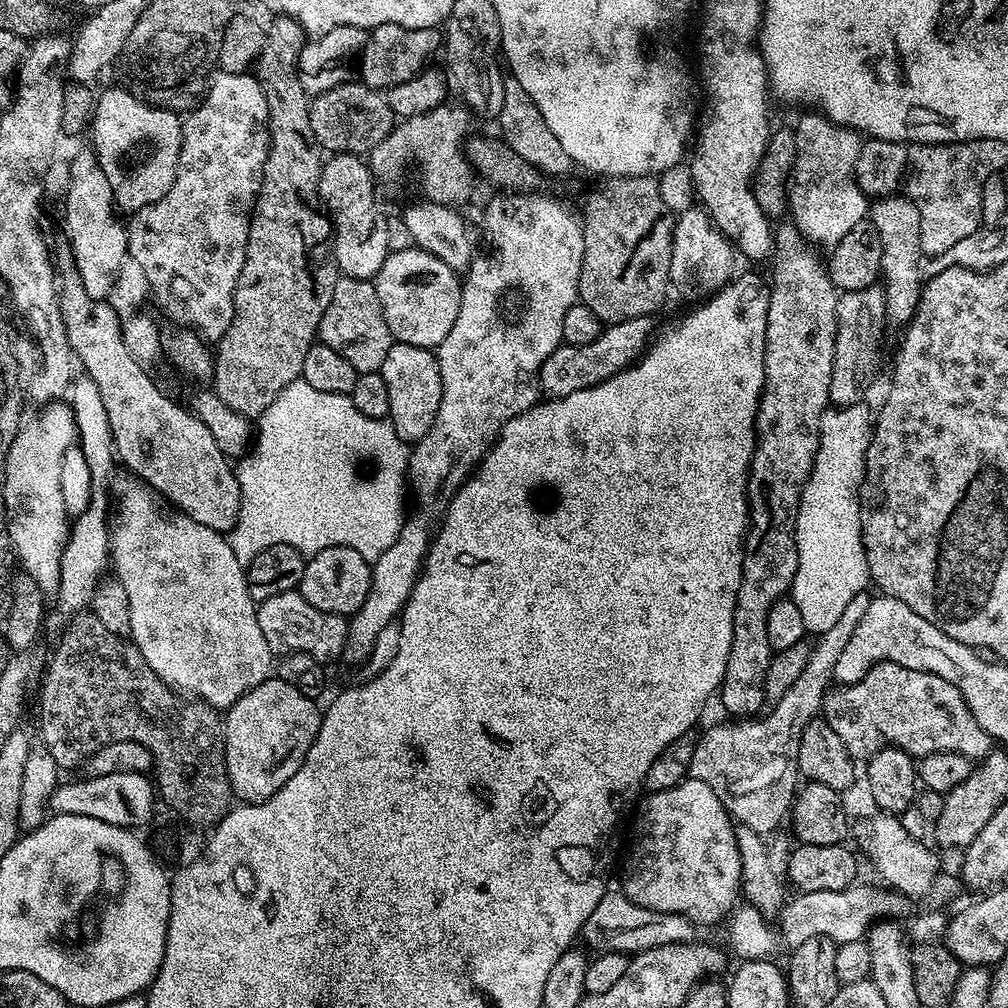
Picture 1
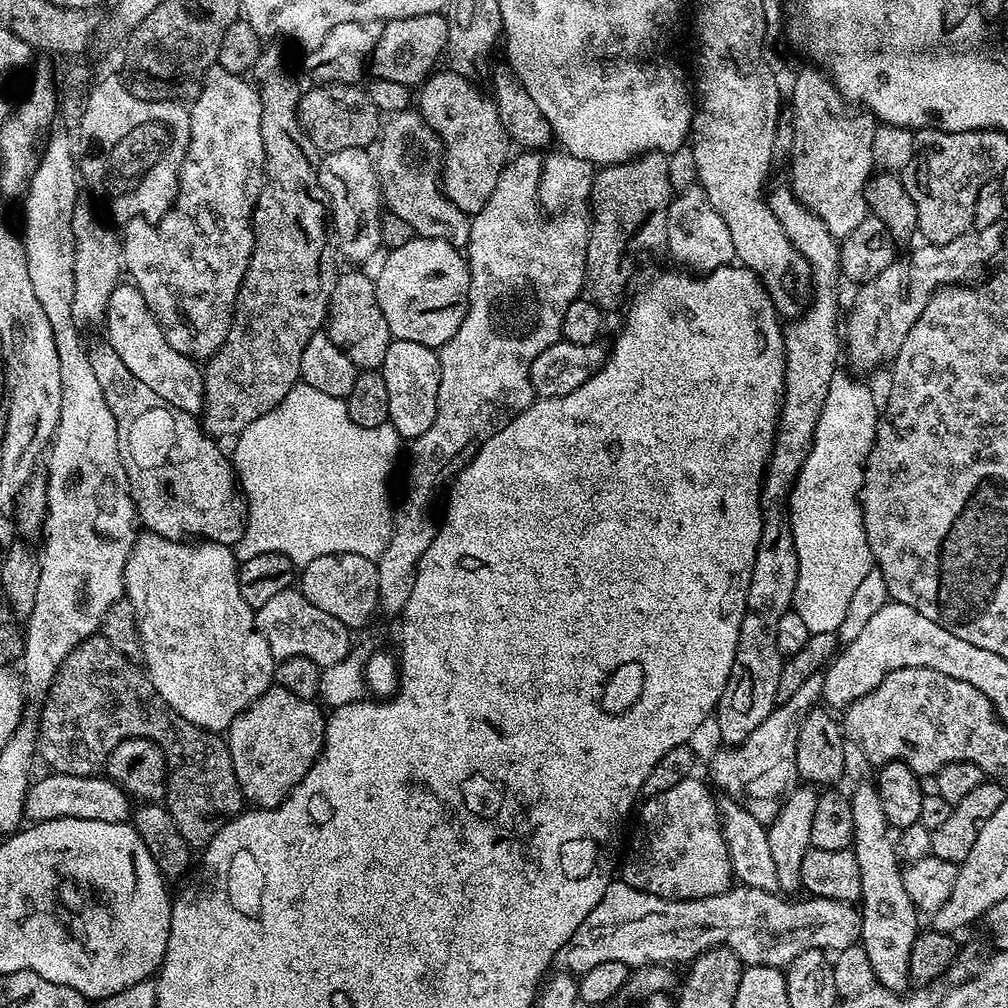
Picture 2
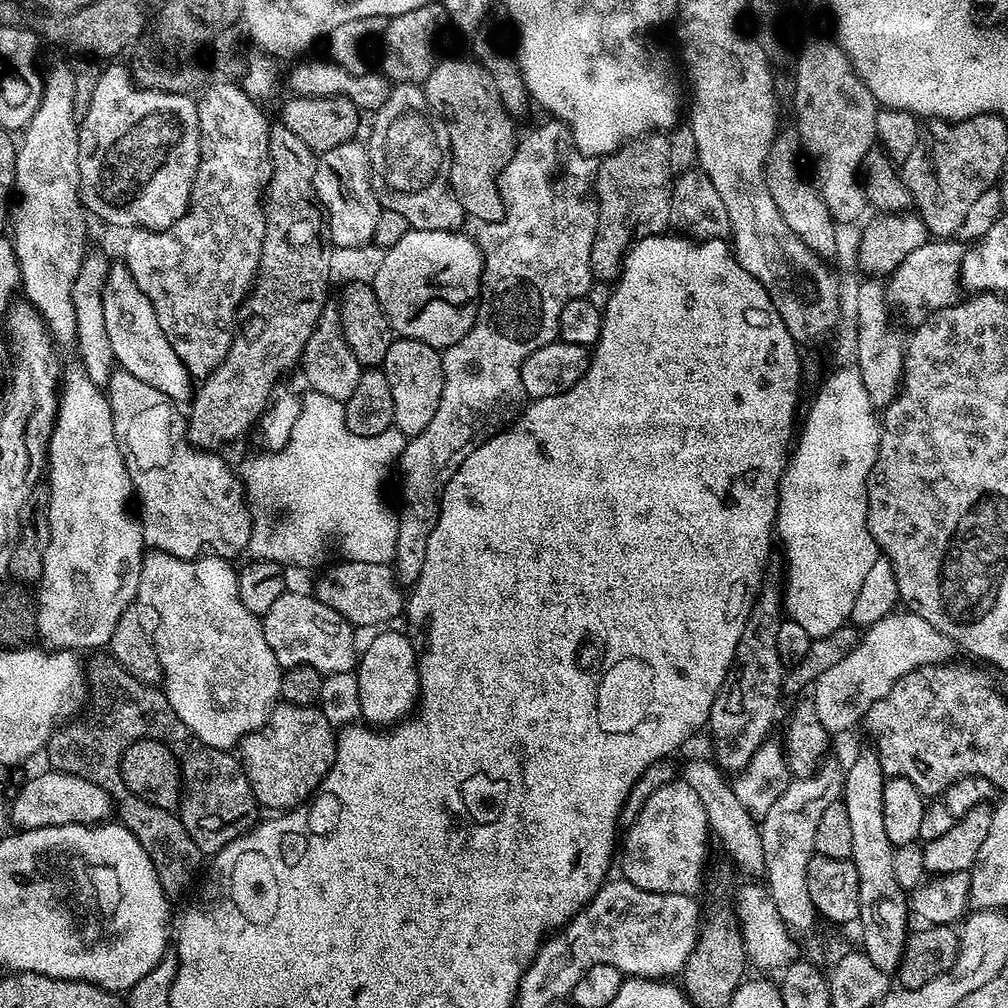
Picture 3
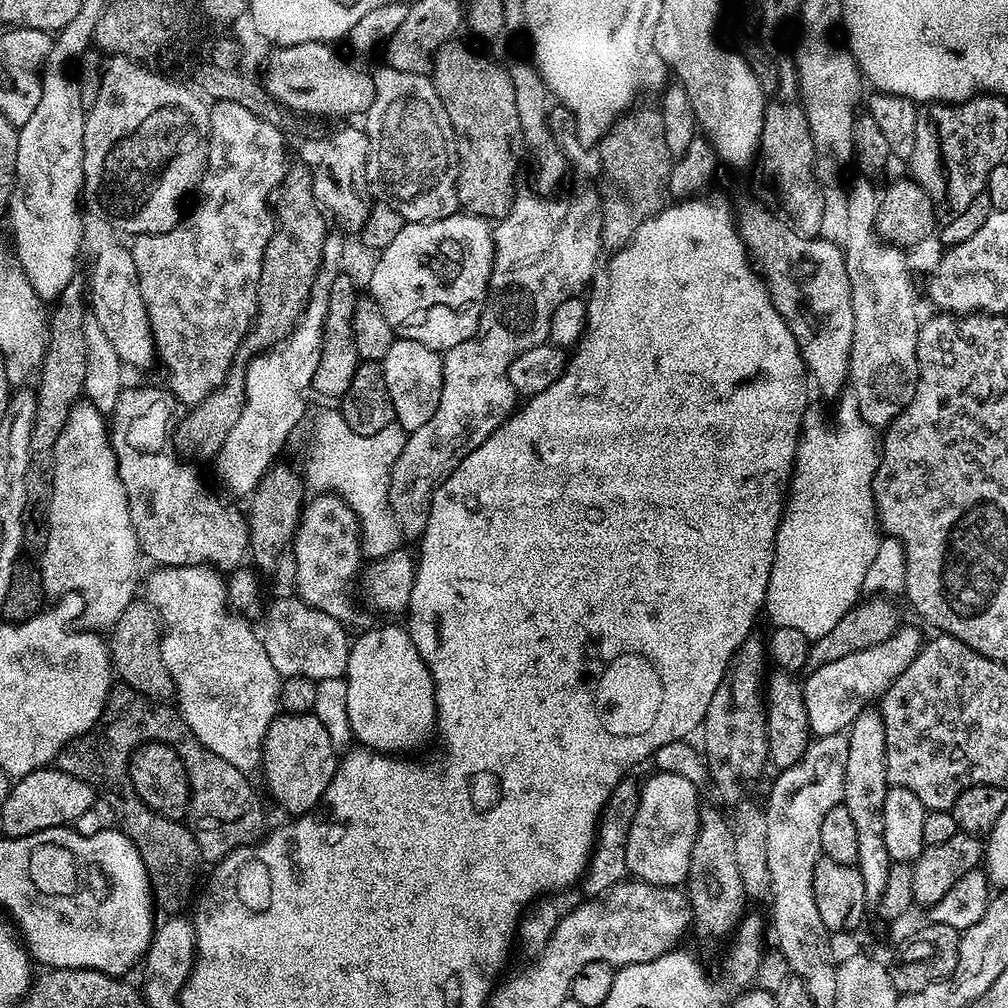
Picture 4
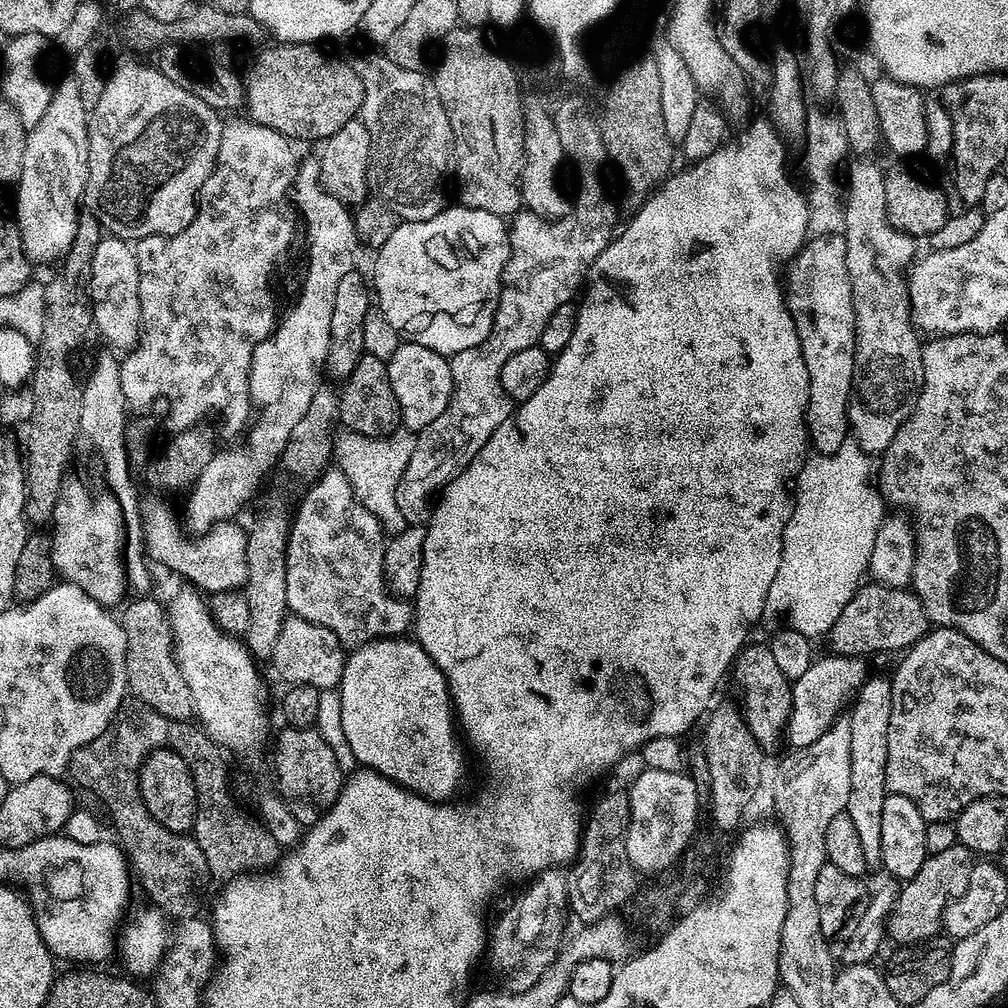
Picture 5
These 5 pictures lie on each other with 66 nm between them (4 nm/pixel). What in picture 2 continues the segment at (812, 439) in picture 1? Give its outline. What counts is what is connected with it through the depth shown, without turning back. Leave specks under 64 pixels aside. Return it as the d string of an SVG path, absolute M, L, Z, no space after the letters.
M790 187L772 189L766 196L774 218L781 223L782 230L790 238L791 244L812 271L810 303L803 313L791 321L792 325L784 328L784 401L780 404L780 416L776 420L776 441L772 443L772 453L768 455L768 463L764 470L764 478L760 485L760 508L764 512L762 534L758 542L758 550L752 567L752 577L748 587L748 601L744 607L742 626L738 630L738 646L734 654L734 666L730 670L730 678L722 690L722 698L716 703L714 724L720 727L720 736L725 745L735 746L743 743L750 734L766 721L772 709L778 704L785 657L778 650L778 622L782 614L792 608L794 586L798 586L798 554L794 546L794 534L790 512L786 505L792 495L792 486L796 476L804 465L804 459L812 449L812 435L816 433L816 423L820 417L822 406L826 402L826 394L830 390L830 382L842 364L842 312L840 316L840 292L836 287L842 284L840 275L839 241L827 228L827 224L816 214L805 207Z

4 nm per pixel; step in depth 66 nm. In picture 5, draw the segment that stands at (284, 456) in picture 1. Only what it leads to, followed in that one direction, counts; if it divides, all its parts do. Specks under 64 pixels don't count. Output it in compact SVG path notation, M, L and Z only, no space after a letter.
M407 430L391 432L389 436L363 436L357 432L341 431L334 440L334 464L340 471L346 474L350 486L356 491L356 499L364 504L372 514L378 518L378 522L384 527L385 533L395 534L403 532L406 521L402 510L398 508L398 482L406 470L406 462L410 462L410 454L414 454L417 433Z

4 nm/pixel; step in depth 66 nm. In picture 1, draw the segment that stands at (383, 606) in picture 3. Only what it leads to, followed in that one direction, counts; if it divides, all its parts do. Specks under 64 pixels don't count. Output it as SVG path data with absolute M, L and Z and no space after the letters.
M326 546L315 549L307 557L298 589L300 596L326 614L338 614L345 618L352 615L366 602L372 585L372 564L365 556L350 546Z

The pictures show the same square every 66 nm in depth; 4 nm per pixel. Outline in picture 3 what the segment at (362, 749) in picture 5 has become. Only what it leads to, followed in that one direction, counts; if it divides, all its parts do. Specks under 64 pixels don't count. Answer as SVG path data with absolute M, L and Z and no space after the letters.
M380 630L368 645L363 645L354 669L358 682L360 715L369 725L399 724L415 709L420 699L420 669L418 653L411 639L403 631Z

